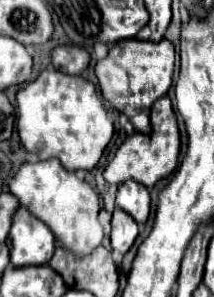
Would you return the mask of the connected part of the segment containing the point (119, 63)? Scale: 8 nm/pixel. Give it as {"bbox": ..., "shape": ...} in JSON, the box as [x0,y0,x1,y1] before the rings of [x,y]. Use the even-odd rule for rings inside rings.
{"bbox":[94,39,174,133],"shape":[[[162,39],[160,43],[152,41],[118,41],[114,47],[110,47],[110,53],[96,63],[94,73],[98,77],[100,93],[104,101],[108,101],[116,111],[124,113],[136,131],[148,133],[150,131],[150,107],[156,99],[164,97],[168,87],[172,85],[172,73],[174,73],[174,45],[168,39]]]}

